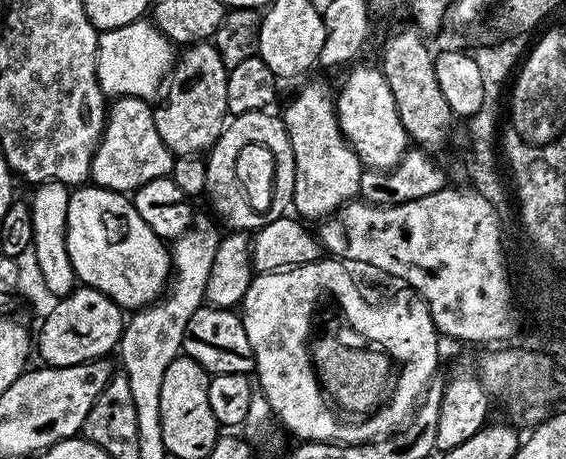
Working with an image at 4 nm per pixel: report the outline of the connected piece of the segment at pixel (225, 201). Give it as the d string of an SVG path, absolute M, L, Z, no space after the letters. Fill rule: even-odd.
M262 109L232 117L206 155L206 188L203 194L215 210L214 217L224 227L227 225L230 231L256 232L265 225L279 220L292 209L296 156L282 117L271 113L273 112ZM250 141L260 143L263 147L268 148L274 160L273 192L270 196L269 208L263 211L257 210L249 204L248 196L240 181L237 180L237 156L240 155L242 148L245 148L245 144Z

